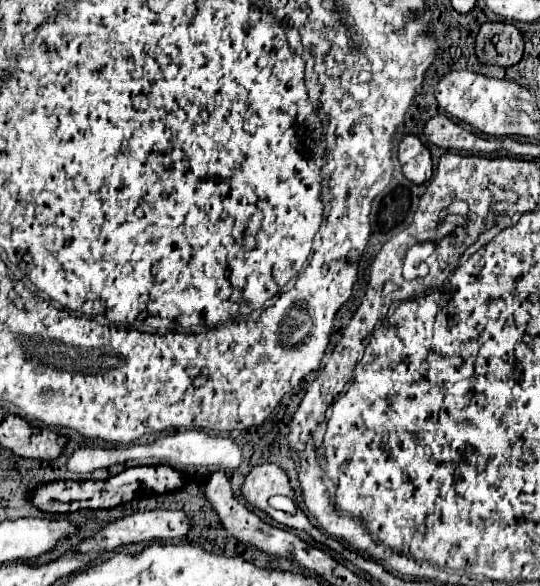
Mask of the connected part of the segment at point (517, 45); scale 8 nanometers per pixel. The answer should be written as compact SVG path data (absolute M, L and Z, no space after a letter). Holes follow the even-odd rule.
M496 22L484 24L476 38L476 56L482 64L512 66L518 64L524 54L524 36L514 24ZM492 36L498 36L498 42L492 44Z

